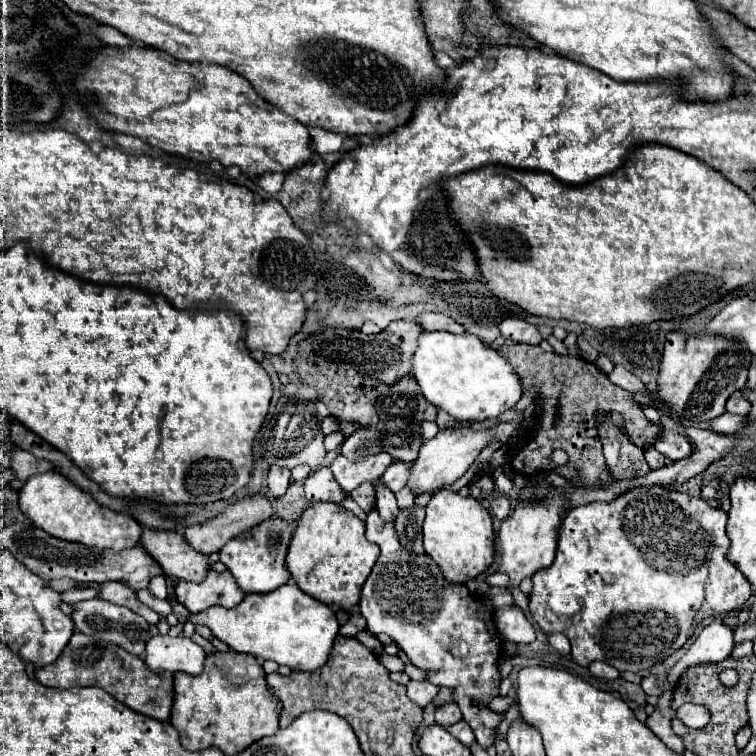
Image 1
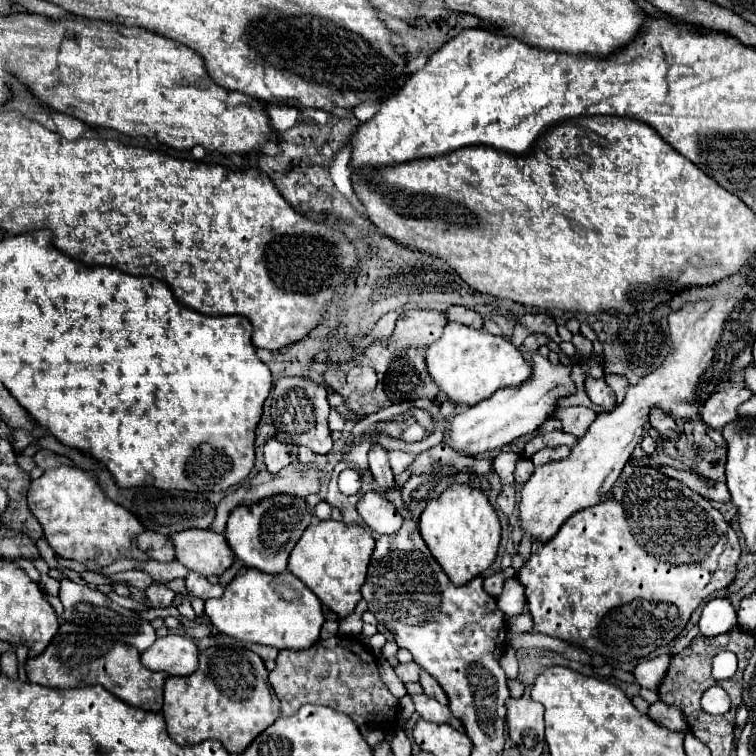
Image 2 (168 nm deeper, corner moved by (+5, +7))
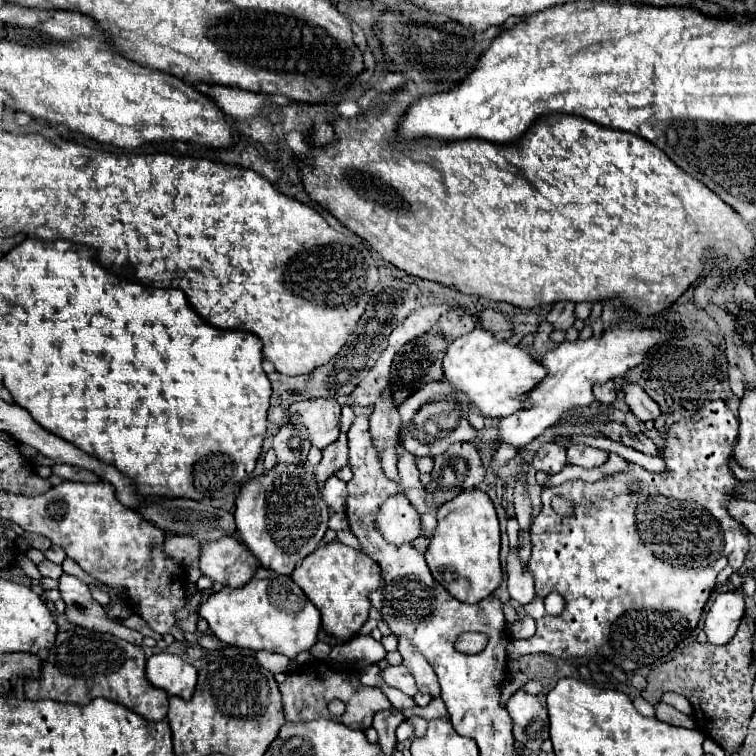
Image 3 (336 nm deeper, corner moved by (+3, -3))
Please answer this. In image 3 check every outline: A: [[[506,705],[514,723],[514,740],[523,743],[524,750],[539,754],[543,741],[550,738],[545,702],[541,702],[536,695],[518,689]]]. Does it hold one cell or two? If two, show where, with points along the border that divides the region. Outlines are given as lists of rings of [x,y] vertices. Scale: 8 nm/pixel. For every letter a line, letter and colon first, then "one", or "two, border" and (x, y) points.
A: one

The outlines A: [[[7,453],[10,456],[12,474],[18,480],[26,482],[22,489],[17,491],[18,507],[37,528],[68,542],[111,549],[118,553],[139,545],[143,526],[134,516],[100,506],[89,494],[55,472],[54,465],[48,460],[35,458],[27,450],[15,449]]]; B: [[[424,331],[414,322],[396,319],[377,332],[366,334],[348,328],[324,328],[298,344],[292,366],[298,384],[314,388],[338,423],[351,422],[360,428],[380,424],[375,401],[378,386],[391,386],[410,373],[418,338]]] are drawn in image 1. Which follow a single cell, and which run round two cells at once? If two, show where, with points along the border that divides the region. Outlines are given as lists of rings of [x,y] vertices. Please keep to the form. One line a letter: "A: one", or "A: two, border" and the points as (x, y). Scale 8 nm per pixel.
A: two, border (53, 470), (30, 475), (24, 480)
B: one

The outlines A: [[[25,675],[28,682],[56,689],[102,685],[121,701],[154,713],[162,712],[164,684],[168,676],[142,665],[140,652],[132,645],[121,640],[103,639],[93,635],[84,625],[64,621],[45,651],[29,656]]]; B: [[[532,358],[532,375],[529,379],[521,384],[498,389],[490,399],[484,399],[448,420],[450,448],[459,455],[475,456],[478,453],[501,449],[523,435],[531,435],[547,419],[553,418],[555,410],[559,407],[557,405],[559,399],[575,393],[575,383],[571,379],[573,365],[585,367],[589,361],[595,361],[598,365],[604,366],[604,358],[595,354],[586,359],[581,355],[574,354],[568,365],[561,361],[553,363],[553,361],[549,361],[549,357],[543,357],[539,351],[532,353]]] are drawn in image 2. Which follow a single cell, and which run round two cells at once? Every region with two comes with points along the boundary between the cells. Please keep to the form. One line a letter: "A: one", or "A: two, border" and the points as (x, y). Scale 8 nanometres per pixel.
A: one
B: one

